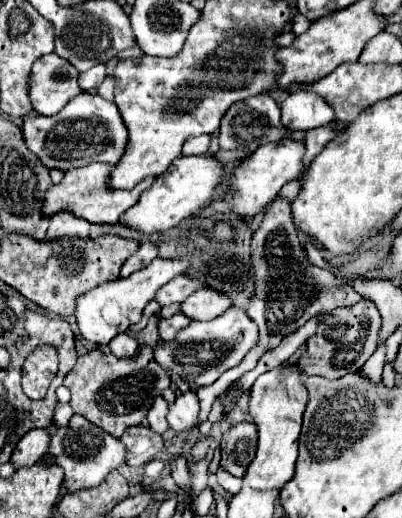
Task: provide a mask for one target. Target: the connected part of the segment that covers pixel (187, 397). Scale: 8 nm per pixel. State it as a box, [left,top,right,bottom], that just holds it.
[168,390,200,432]

